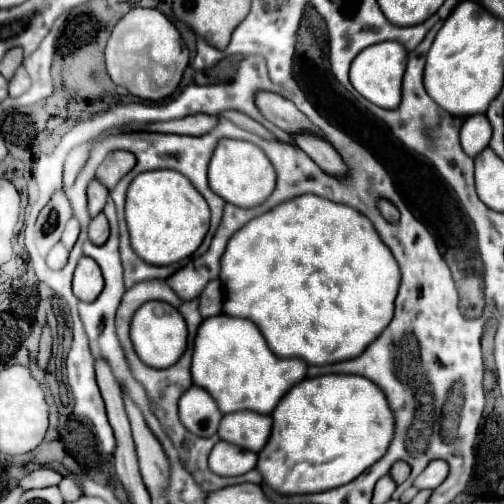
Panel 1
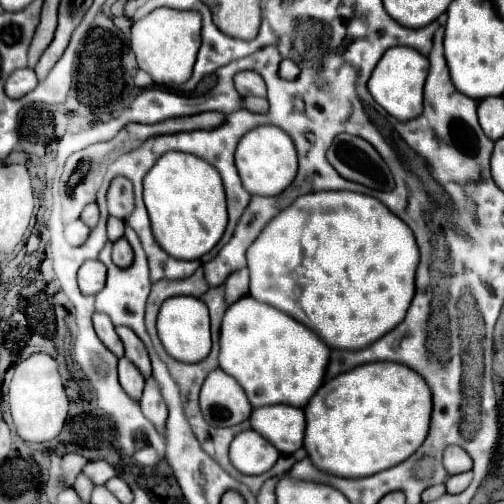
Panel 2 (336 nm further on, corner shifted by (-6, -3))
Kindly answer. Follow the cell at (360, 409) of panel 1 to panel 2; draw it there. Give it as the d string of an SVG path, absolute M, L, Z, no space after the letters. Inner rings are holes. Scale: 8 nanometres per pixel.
M376 361L340 373L322 385L304 411L304 449L312 463L338 477L360 479L406 461L424 443L430 429L432 393L414 369Z

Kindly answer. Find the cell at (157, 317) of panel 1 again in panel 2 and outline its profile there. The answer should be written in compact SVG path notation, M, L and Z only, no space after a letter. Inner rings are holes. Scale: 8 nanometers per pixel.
M172 297L164 301L158 313L158 337L174 359L182 363L202 361L212 349L210 317L208 317L208 307L204 305L204 301L196 297Z

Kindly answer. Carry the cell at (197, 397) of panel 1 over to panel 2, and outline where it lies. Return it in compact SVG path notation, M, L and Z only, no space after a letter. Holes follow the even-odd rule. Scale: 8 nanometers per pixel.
M214 369L206 377L200 393L200 407L204 419L216 427L238 425L252 413L244 389L240 389L238 381L222 369Z

